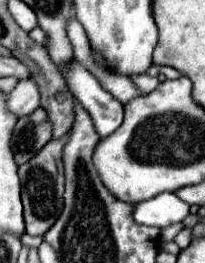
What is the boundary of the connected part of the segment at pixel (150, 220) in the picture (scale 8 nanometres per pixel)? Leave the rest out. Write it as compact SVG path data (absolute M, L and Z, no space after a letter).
M161 193L145 203L137 203L133 207L133 221L139 225L151 227L169 227L173 223L183 221L189 215L189 205L177 199L173 193Z

